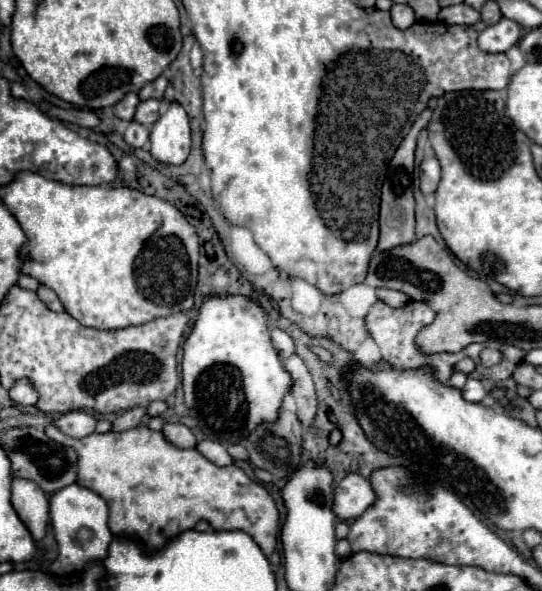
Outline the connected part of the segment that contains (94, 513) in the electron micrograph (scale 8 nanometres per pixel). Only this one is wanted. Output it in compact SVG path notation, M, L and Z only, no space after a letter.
M74 483L74 485L68 485L60 491L56 491L49 501L50 524L54 529L56 543L58 543L58 559L52 565L52 573L58 573L58 575L72 573L76 569L82 569L88 561L92 561L92 557L94 559L108 557L108 547L112 543L112 533L108 529L108 505L98 493Z

